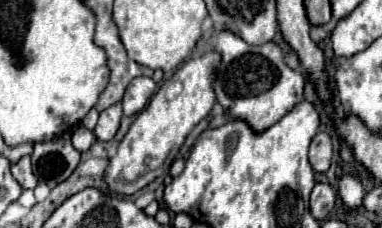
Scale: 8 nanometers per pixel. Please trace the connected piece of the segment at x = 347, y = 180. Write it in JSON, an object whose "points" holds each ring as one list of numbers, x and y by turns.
{"points":[[344,175,340,179,340,187,338,187,338,193,344,201,346,207,350,209,356,209,362,205,362,199,364,199,364,187,360,183,358,177,352,177,352,175]]}

